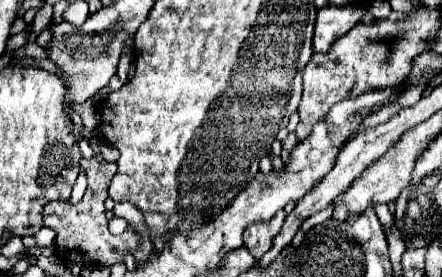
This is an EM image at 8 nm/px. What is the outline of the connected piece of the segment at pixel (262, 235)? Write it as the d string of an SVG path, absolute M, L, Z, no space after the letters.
M278 211L277 214L269 222L257 222L253 226L245 228L243 240L251 240L249 242L249 252L259 260L269 248L271 248L271 240L279 234L281 224L284 223L287 214L285 211Z

